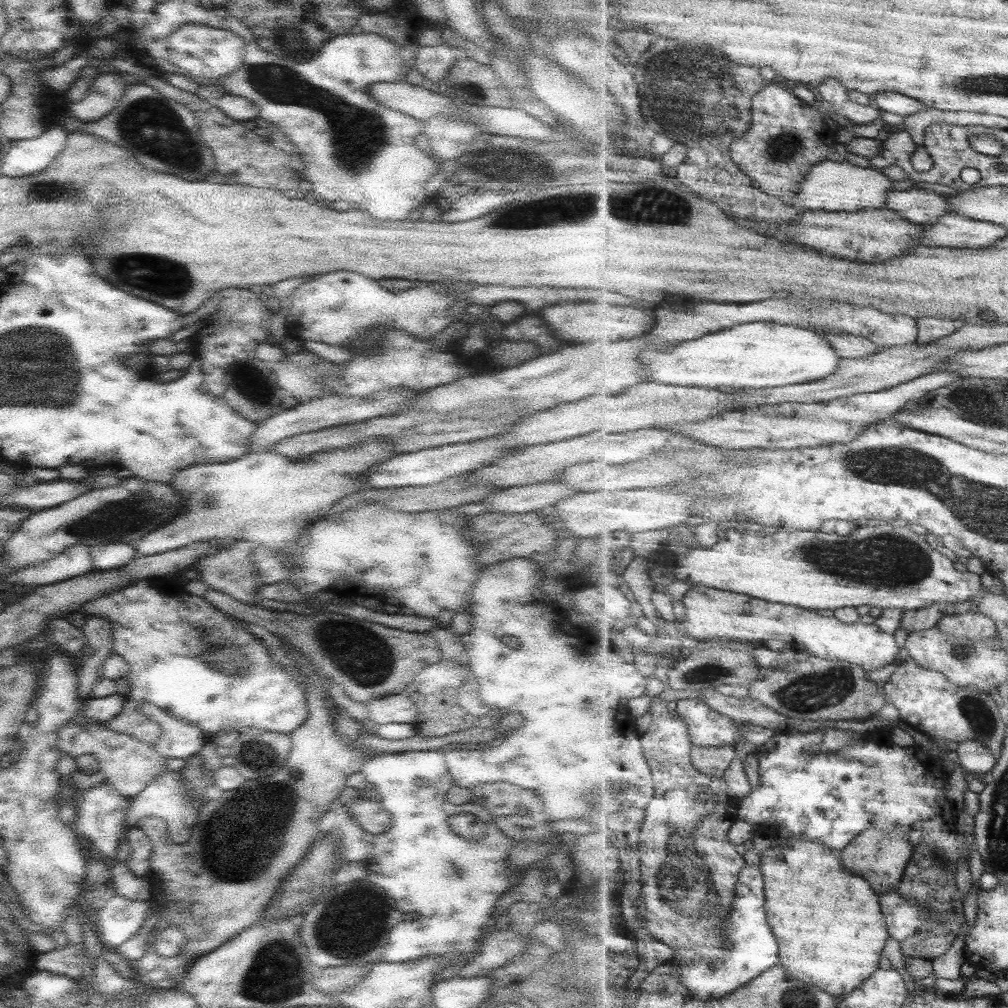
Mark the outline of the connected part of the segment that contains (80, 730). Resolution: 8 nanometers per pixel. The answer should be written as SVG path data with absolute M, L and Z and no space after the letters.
M103 724L63 725L58 732L57 745L60 754L70 753L70 756L74 758L84 756L84 754L93 754L98 761L99 770L106 775L108 782L128 798L142 792L154 778L165 772L164 764L168 758L160 756L155 745L144 743L143 740L130 735L120 734Z

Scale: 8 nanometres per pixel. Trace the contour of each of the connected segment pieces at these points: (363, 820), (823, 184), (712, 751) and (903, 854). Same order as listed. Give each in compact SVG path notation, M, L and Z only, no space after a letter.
M353 798L345 803L345 810L353 816L360 826L370 834L378 836L391 827L392 815L383 807L383 803L377 799Z
M825 160L817 164L810 178L801 184L800 196L794 206L802 204L808 212L858 212L870 209L886 209L890 193L895 191L894 180L878 167L866 167L850 161Z
M735 745L723 747L700 747L691 752L692 762L696 768L708 776L724 776L732 766L738 752Z
M872 828L857 836L848 847L842 851L842 860L846 862L846 869L857 876L869 878L878 895L886 889L899 887L910 867L916 846L910 842L909 832L884 832L879 828Z

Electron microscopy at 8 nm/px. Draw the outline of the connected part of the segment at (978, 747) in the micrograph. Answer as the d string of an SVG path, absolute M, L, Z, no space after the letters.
M969 740L960 743L957 749L959 760L965 767L965 772L971 774L988 774L996 768L999 759L983 742Z

